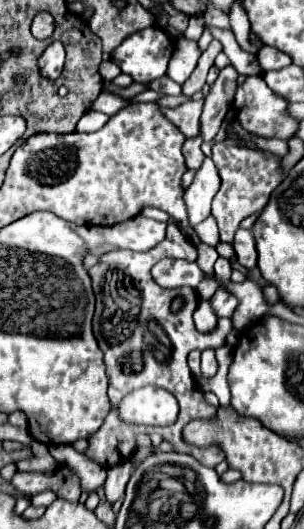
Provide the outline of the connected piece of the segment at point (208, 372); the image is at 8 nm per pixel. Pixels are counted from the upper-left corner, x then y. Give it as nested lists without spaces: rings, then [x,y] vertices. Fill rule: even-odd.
[[[205,349],[201,355],[201,375],[213,377],[217,373],[217,359],[215,359],[215,351],[213,349]]]

